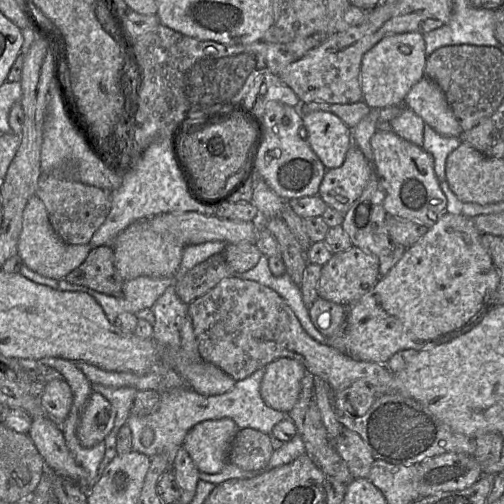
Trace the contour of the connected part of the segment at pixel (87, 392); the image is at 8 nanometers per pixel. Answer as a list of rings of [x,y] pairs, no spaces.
[[[43,357],[39,361],[56,369],[72,390],[73,403],[67,418],[61,424],[61,430],[68,449],[73,453],[83,453],[83,446],[76,435],[76,429],[92,393],[91,383],[78,368],[76,362],[58,357]]]

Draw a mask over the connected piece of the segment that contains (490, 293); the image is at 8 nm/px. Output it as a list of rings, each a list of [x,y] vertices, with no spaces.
[[[444,212],[369,292],[348,307],[346,354],[385,364],[400,350],[422,351],[464,334],[484,316],[493,306],[500,274],[472,218]]]

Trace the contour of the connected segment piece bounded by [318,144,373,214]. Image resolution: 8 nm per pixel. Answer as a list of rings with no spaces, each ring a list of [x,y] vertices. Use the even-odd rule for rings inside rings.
[[[352,144],[342,165],[326,170],[318,195],[327,206],[345,214],[361,196],[371,172],[372,167],[361,150]]]

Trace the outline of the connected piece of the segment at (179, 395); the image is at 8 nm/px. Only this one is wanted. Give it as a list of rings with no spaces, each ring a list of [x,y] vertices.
[[[260,368],[250,376],[236,381],[234,387],[219,395],[204,396],[196,393],[190,387],[172,389],[169,393],[161,393],[157,410],[146,416],[128,416],[125,424],[135,438],[144,439],[144,433],[159,436],[161,445],[167,450],[177,450],[183,442],[188,431],[197,423],[205,420],[230,418],[240,429],[251,428],[270,435],[275,424],[286,417],[287,413],[267,406],[260,395],[260,385],[264,375],[264,368]]]

